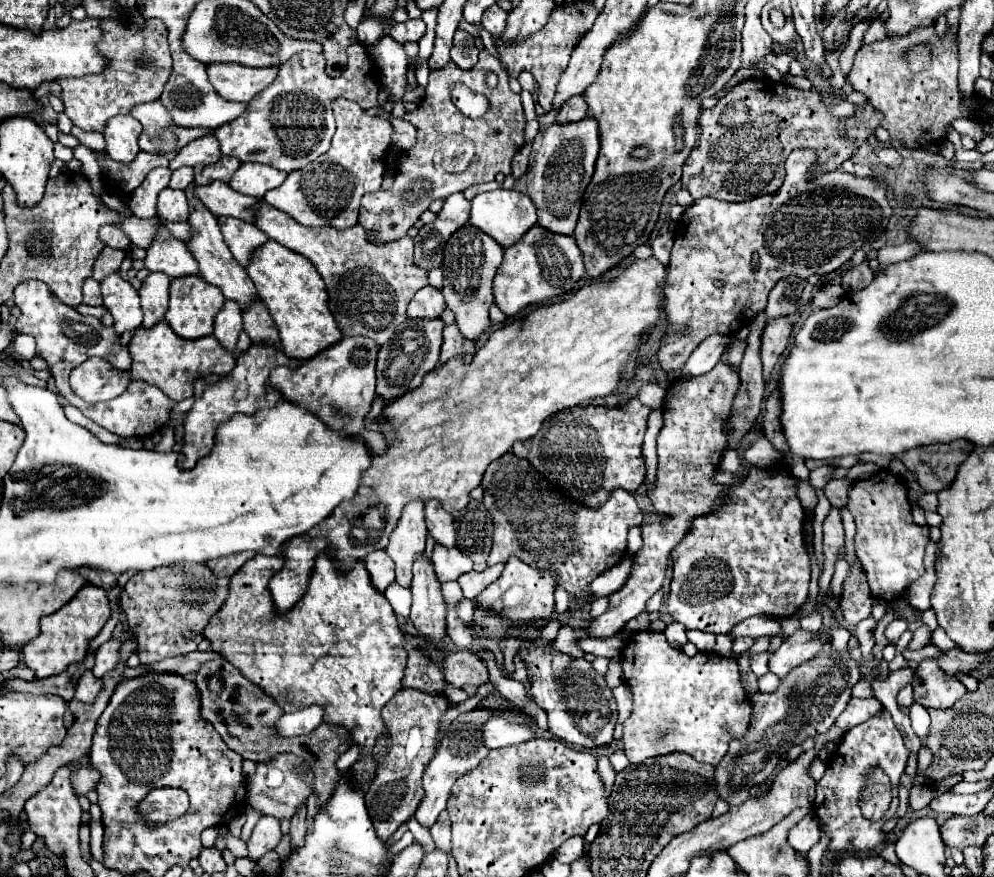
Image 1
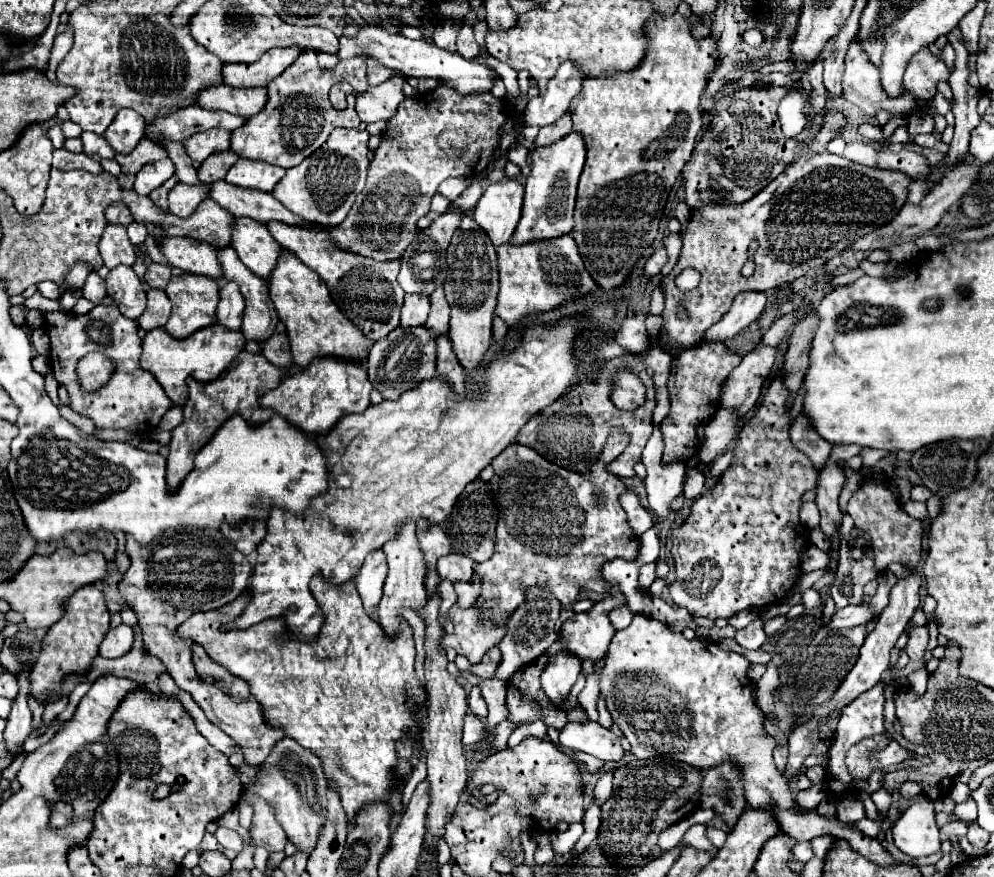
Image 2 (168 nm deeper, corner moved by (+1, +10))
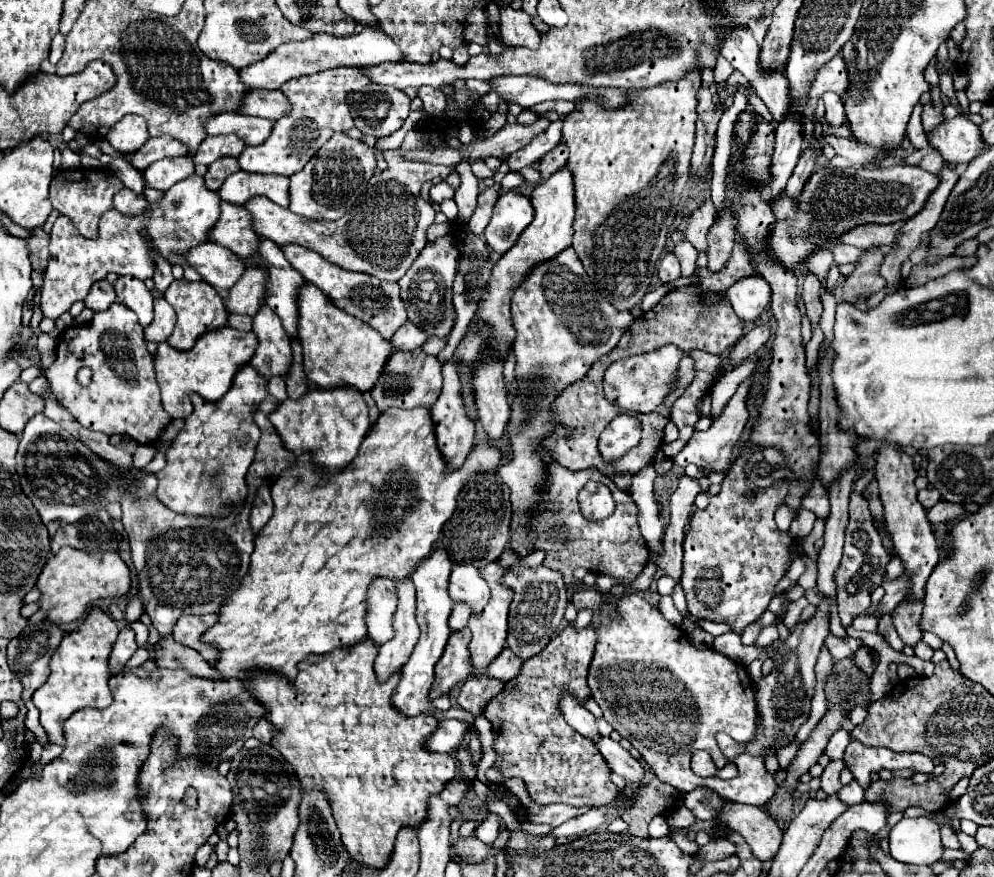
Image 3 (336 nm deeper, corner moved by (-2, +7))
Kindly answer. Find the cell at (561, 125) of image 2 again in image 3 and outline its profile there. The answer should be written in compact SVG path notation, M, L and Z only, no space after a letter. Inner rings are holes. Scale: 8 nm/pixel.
M559 143L553 151L549 151L543 159L541 159L541 167L539 167L539 173L541 173L541 181L543 179L549 179L557 169L561 169L561 165L567 163L567 147L563 143Z

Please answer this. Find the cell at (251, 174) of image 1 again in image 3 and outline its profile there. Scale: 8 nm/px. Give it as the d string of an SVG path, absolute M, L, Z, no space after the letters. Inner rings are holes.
M237 171L219 189L223 201L231 205L245 205L253 197L261 195L281 207L289 207L289 179L277 175L257 175Z

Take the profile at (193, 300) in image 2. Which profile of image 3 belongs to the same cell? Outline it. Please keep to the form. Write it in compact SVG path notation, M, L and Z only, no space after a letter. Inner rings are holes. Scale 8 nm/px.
M179 279L179 281L173 281L169 285L169 289L165 291L165 299L167 303L175 309L177 313L177 325L175 325L175 331L171 333L171 337L167 339L167 343L179 351L187 351L195 345L197 337L207 333L207 331L213 331L213 329L219 329L219 327L225 327L227 325L227 311L225 311L225 305L223 305L223 299L219 297L219 293L205 281L197 281L197 283L191 283L191 281L185 281L185 279Z

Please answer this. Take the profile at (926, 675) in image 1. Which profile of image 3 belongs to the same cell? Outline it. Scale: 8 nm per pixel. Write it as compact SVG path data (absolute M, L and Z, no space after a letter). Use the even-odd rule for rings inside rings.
M903 601L891 613L893 625L901 641L907 645L917 645L917 641L921 641L921 629L919 629L921 611L923 611L923 601Z

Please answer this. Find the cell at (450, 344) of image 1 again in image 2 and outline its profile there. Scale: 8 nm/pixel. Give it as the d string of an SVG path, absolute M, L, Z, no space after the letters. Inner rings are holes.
M440 334L438 342L438 376L446 378L452 382L456 394L462 394L466 390L466 370L460 366L454 350L452 350L452 342L448 338L448 334Z

